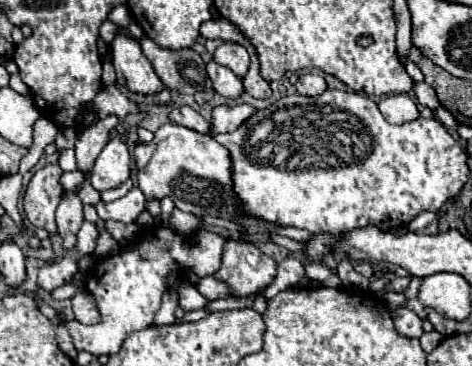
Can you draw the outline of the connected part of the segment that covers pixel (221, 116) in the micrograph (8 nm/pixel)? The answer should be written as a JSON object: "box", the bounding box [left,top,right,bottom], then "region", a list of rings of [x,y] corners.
{"box":[210,104,256,136],"region":[[[240,104],[240,106],[216,106],[212,110],[212,128],[210,128],[210,136],[220,134],[220,132],[232,132],[236,130],[246,118],[250,118],[256,110],[248,104]]]}

